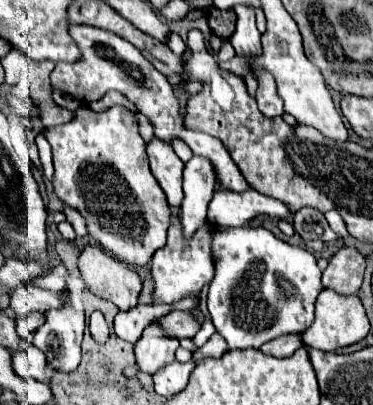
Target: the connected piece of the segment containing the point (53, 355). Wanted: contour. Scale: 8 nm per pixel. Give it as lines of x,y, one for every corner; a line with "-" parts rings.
58,293
62,307
44,311
44,325
34,335
34,345
44,351
48,363
60,371
74,371
80,363
80,343
84,335
84,311
72,305
70,293

